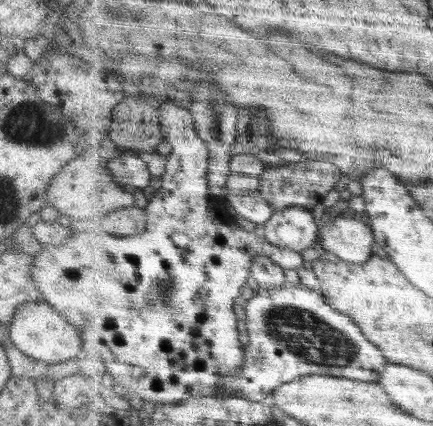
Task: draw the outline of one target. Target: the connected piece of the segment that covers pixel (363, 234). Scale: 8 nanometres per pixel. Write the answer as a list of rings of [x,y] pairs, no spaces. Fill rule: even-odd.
[[[339,217],[320,227],[319,239],[324,251],[336,253],[351,264],[368,263],[374,255],[375,229],[357,217]]]

